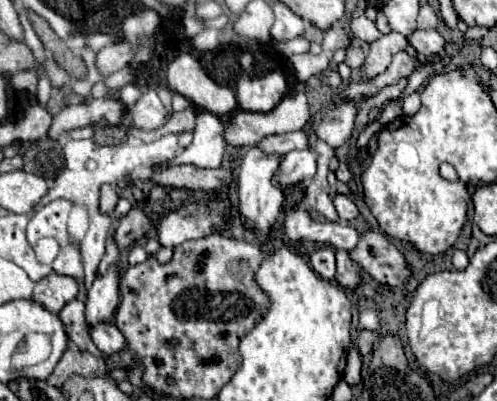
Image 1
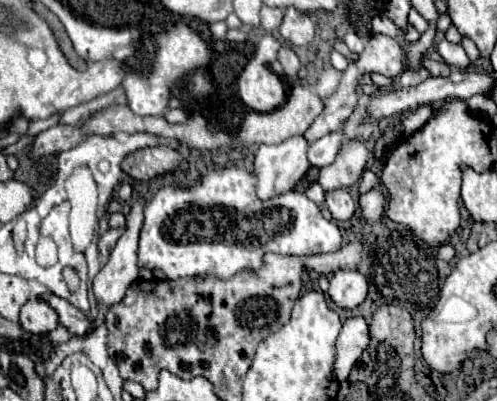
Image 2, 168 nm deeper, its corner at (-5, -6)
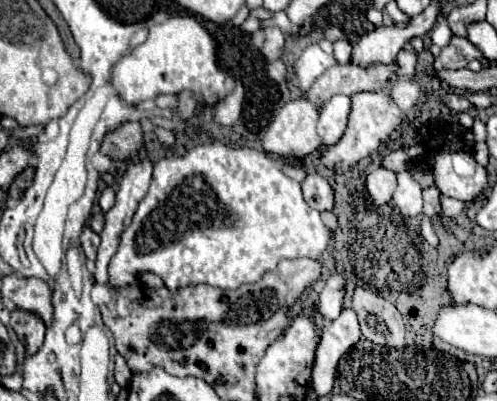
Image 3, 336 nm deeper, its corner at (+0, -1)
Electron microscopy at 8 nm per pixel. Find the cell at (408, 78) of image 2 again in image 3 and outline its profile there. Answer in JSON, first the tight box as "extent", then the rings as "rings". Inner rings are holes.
{"extent":[433,35,481,71],"rings":[[[453,35],[449,45],[443,47],[441,55],[435,57],[433,69],[435,71],[441,71],[441,69],[463,69],[463,67],[467,67],[467,63],[471,59],[481,59],[479,49],[475,45],[471,45],[465,37]]]}

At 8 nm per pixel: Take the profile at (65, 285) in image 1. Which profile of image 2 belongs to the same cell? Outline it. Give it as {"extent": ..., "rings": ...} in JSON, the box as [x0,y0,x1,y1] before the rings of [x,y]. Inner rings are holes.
{"extent":[20,298,58,334],"rings":[[[30,298],[20,310],[20,326],[32,334],[48,334],[58,326],[58,314],[46,302]]]}

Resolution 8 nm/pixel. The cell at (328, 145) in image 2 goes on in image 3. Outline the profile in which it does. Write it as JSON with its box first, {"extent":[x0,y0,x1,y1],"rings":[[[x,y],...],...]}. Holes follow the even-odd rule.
{"extent":[317,95,351,147],"rings":[[[337,95],[331,97],[319,111],[319,123],[317,123],[317,133],[323,141],[325,147],[335,145],[341,135],[345,133],[347,127],[347,117],[349,117],[349,107],[351,99],[347,95]]]}

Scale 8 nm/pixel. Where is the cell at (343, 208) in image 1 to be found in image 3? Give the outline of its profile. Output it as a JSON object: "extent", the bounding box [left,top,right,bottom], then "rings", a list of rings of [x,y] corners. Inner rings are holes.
{"extent":[303,175,335,211],"rings":[[[307,175],[307,179],[303,181],[303,195],[305,201],[317,209],[317,211],[333,211],[335,205],[335,197],[333,197],[333,187],[327,179],[323,179],[321,175]]]}

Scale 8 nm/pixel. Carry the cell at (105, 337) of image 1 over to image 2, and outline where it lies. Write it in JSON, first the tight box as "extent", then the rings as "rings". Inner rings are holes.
{"extent":[38,292,94,338],"rings":[[[44,292],[44,294],[40,294],[38,298],[44,300],[46,304],[50,304],[50,306],[56,310],[60,324],[62,324],[72,336],[86,338],[88,332],[94,328],[94,326],[88,322],[88,318],[86,318],[80,310],[76,310],[68,300],[64,300],[64,298],[60,298],[60,296],[52,294],[52,292]]]}

